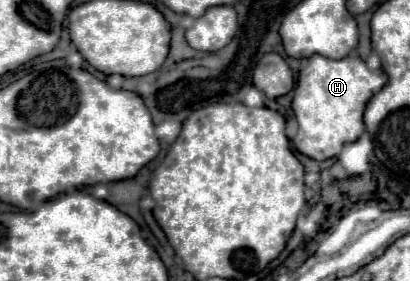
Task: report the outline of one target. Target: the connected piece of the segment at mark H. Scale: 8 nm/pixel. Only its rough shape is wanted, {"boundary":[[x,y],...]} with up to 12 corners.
{"boundary":[[314,54],[298,74],[294,146],[338,156],[388,82],[362,58]]}

